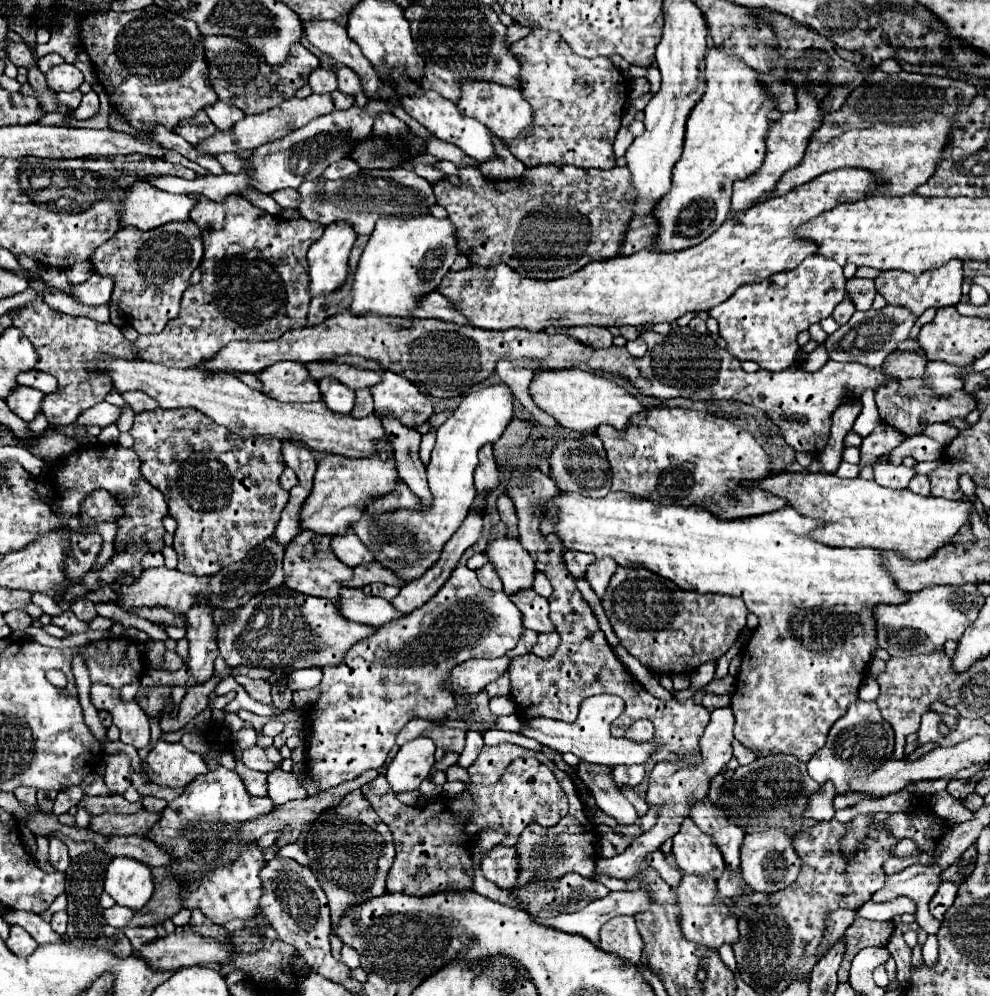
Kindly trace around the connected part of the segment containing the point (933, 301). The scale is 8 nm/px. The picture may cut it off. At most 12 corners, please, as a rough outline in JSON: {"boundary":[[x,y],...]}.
{"boundary":[[962,262],[920,276],[890,270],[874,278],[888,304],[910,308],[956,306]]}

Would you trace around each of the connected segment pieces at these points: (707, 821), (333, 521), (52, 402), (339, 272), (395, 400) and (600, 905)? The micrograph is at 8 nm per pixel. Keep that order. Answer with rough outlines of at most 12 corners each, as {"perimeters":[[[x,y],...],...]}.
{"perimeters":[[[708,798],[690,818],[710,834],[728,870],[740,868],[744,830]],[[392,452],[326,454],[300,516],[326,536],[360,520],[368,498],[392,492]],[[54,372],[58,390],[42,412],[50,426],[72,424],[112,390],[106,372]],[[328,224],[310,246],[312,296],[344,284],[356,232]],[[382,372],[374,410],[416,428],[432,404],[402,374]],[[646,888],[610,892],[574,914],[534,918],[598,944],[598,930],[614,916],[650,908]]]}

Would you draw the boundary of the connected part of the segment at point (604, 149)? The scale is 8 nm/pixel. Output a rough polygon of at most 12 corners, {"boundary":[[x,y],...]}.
{"boundary":[[550,30],[510,52],[534,112],[526,168],[610,170],[628,102],[610,58]]}

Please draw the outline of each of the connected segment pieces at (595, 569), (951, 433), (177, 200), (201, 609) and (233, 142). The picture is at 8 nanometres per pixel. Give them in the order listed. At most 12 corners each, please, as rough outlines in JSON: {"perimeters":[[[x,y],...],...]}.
{"perimeters":[[[612,558],[590,564],[586,580],[602,600],[614,572]],[[947,423],[926,426],[924,434],[948,446],[958,430]],[[138,180],[122,196],[122,224],[152,230],[188,220],[196,200]],[[194,604],[186,616],[188,668],[206,682],[218,644],[210,604]],[[340,90],[290,98],[196,144],[198,154],[258,148],[346,110]]]}

